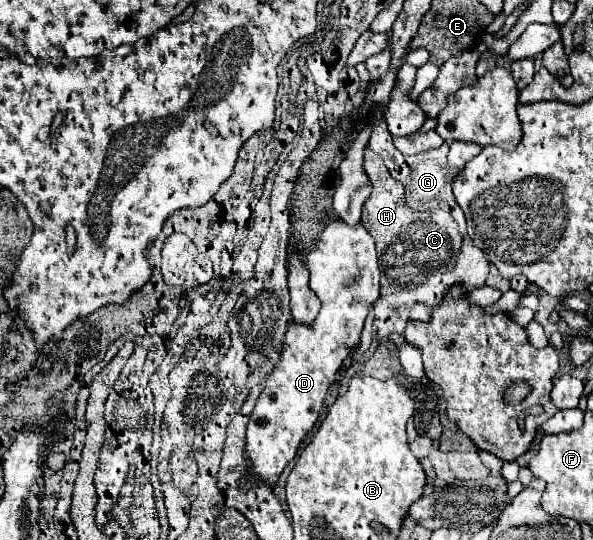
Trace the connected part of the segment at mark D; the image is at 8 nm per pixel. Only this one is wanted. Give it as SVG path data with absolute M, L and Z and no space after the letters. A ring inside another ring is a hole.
M343 221L329 223L325 227L325 231L319 235L315 247L305 255L305 263L311 271L311 289L321 299L321 309L319 309L315 321L309 325L289 321L287 333L283 339L281 359L279 359L277 367L261 383L263 391L257 397L257 403L255 403L255 409L251 413L251 421L247 423L247 433L245 433L247 443L245 443L243 459L247 463L247 471L239 479L241 489L259 487L259 481L265 483L267 487L273 487L277 483L281 471L295 457L303 439L313 431L313 427L319 419L321 407L323 407L325 393L327 393L329 385L335 381L337 371L343 365L343 361L347 359L347 355L357 347L365 317L367 317L371 305L379 299L381 271L379 271L377 253L375 253L375 241L369 235L369 231L363 229L361 223L355 227L349 227Z

